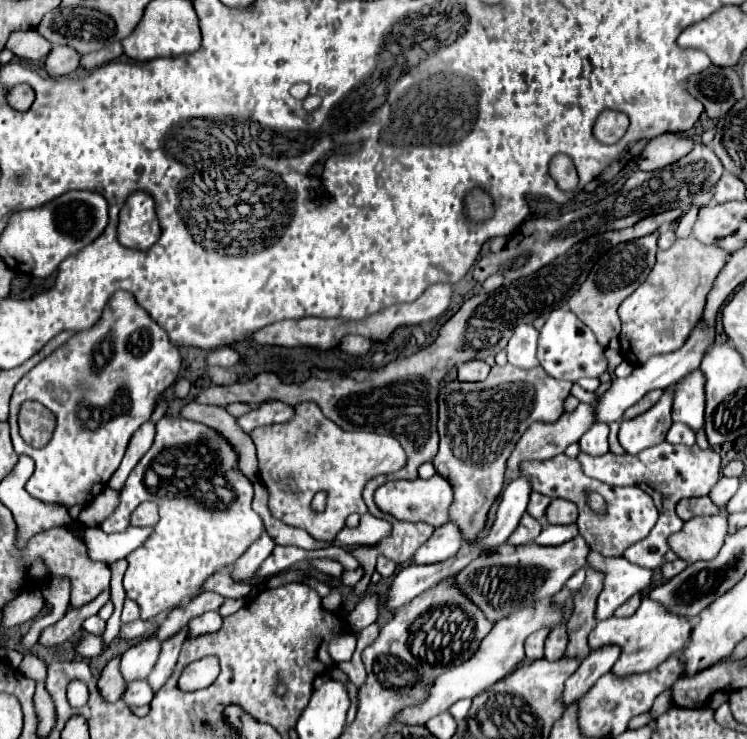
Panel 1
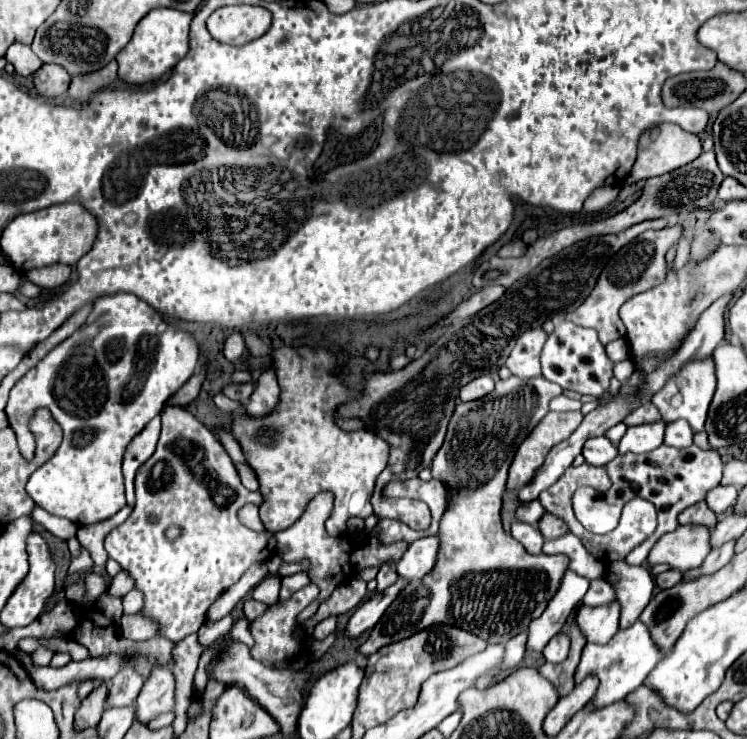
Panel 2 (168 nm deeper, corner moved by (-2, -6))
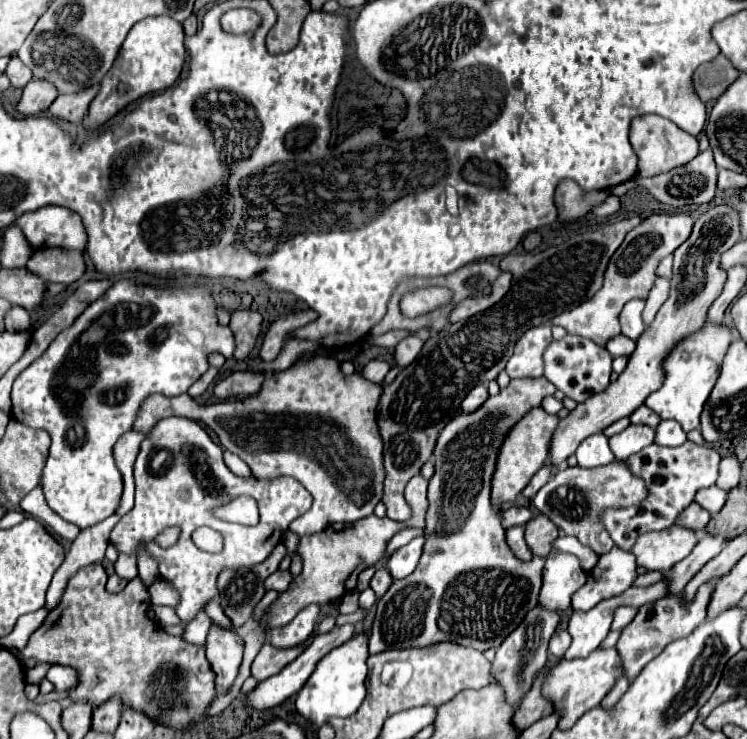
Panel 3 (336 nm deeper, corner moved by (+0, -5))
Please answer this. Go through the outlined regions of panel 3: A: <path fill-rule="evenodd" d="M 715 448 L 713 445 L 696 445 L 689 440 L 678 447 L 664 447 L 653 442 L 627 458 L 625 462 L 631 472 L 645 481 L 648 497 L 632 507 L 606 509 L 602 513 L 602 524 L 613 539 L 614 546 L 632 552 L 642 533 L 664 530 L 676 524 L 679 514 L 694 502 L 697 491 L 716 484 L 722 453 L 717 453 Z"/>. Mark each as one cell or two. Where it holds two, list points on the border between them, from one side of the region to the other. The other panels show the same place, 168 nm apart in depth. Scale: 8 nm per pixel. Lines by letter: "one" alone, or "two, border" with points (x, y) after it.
A: one

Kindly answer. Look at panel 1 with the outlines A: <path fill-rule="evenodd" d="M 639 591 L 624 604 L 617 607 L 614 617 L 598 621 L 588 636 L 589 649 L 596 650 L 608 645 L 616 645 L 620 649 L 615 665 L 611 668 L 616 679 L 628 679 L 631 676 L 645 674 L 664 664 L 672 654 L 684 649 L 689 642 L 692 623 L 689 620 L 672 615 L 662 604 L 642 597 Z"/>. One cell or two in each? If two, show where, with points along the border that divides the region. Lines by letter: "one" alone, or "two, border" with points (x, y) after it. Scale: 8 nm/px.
A: two, border (642, 597), (633, 613), (626, 617), (614, 616)

